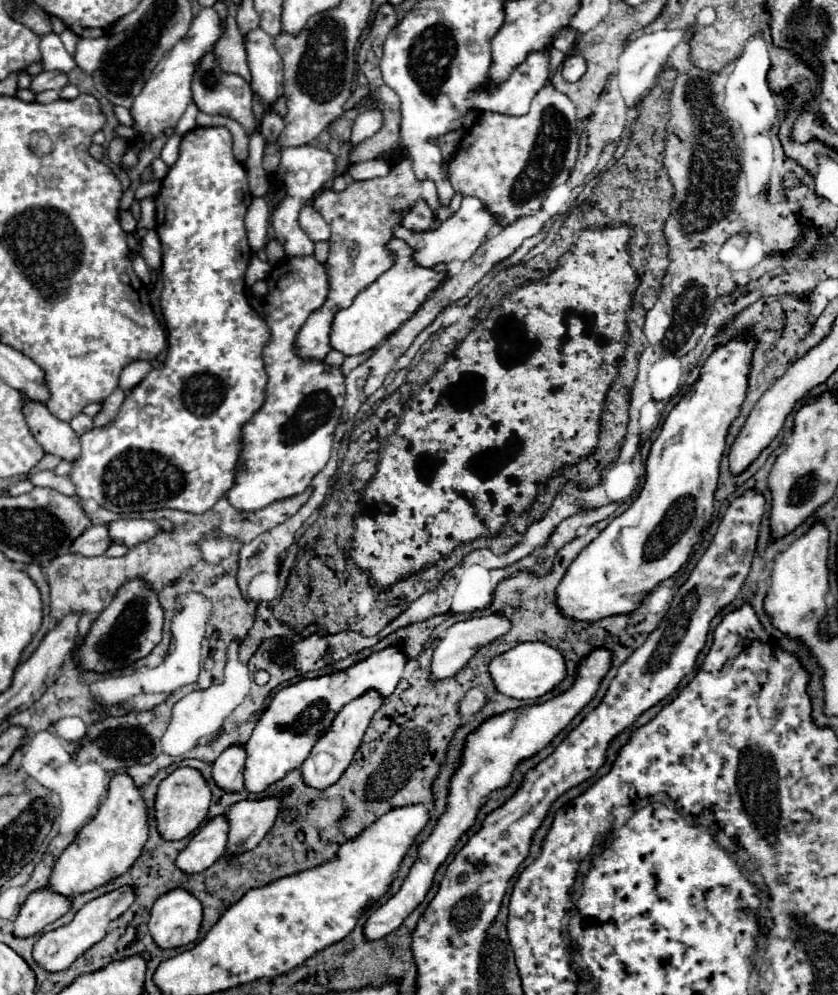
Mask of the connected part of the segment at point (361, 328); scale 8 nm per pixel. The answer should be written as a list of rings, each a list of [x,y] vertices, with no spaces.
[[[392,238],[388,248],[396,254],[396,264],[384,272],[368,290],[360,292],[352,306],[346,310],[338,310],[332,320],[332,338],[330,346],[344,356],[358,356],[372,348],[376,348],[382,340],[394,334],[406,320],[410,320],[416,310],[424,304],[428,292],[440,288],[448,280],[448,272],[432,272],[428,268],[420,268],[412,262],[412,252],[404,240]]]

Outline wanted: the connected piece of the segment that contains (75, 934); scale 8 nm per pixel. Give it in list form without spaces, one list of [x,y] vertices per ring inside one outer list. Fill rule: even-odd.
[[[122,886],[118,890],[106,892],[94,900],[86,902],[76,912],[76,916],[70,924],[58,928],[54,932],[46,932],[38,938],[38,942],[34,944],[34,960],[50,972],[60,972],[60,970],[68,968],[76,960],[76,956],[84,954],[84,950],[88,950],[92,944],[100,942],[106,936],[110,922],[114,922],[118,916],[122,916],[130,908],[132,902],[134,902],[134,888],[132,886]]]

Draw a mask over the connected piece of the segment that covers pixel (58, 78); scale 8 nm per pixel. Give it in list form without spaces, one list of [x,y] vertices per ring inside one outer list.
[[[40,72],[36,76],[32,76],[32,84],[30,84],[30,90],[34,94],[38,92],[44,92],[44,90],[62,90],[66,86],[68,78],[64,72]]]

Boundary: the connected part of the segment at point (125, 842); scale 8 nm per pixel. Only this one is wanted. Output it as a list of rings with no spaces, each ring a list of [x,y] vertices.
[[[114,774],[110,780],[110,794],[102,802],[98,814],[76,834],[74,842],[58,858],[50,888],[64,896],[78,896],[82,892],[104,886],[112,878],[124,874],[140,856],[148,840],[148,806],[140,788],[128,774]]]

